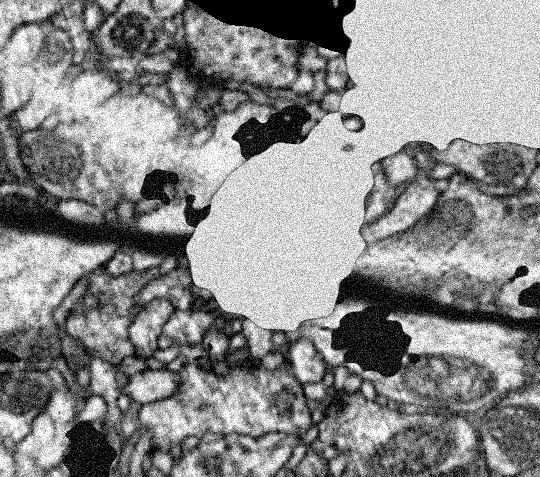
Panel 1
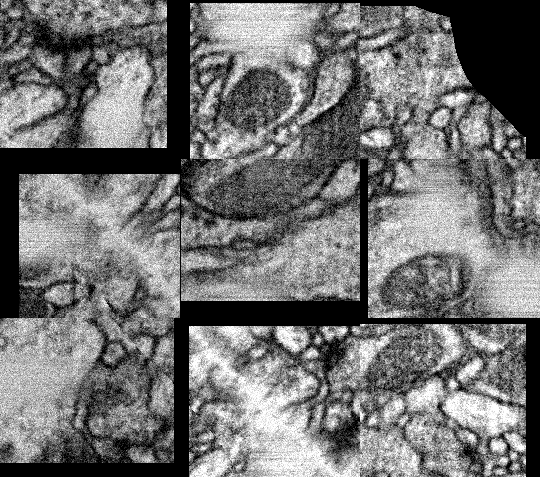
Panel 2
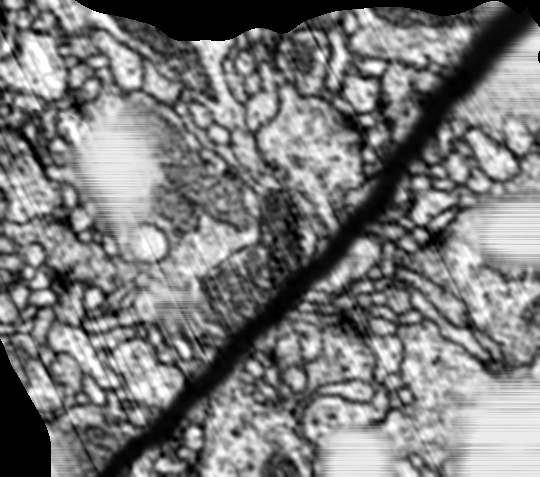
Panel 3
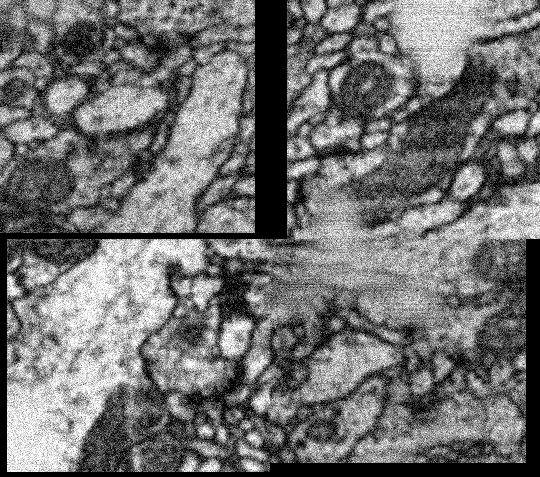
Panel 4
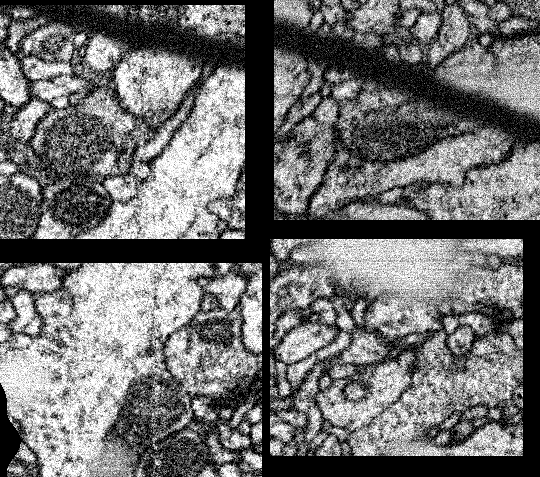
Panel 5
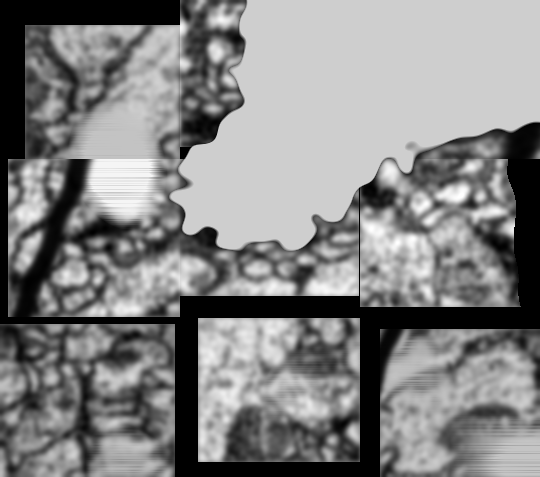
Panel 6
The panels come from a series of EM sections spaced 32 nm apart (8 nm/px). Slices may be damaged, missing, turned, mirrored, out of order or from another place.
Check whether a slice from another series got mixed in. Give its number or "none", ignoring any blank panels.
3

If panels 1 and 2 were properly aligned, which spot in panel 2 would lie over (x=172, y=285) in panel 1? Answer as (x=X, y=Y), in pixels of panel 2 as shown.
(x=142, y=319)

